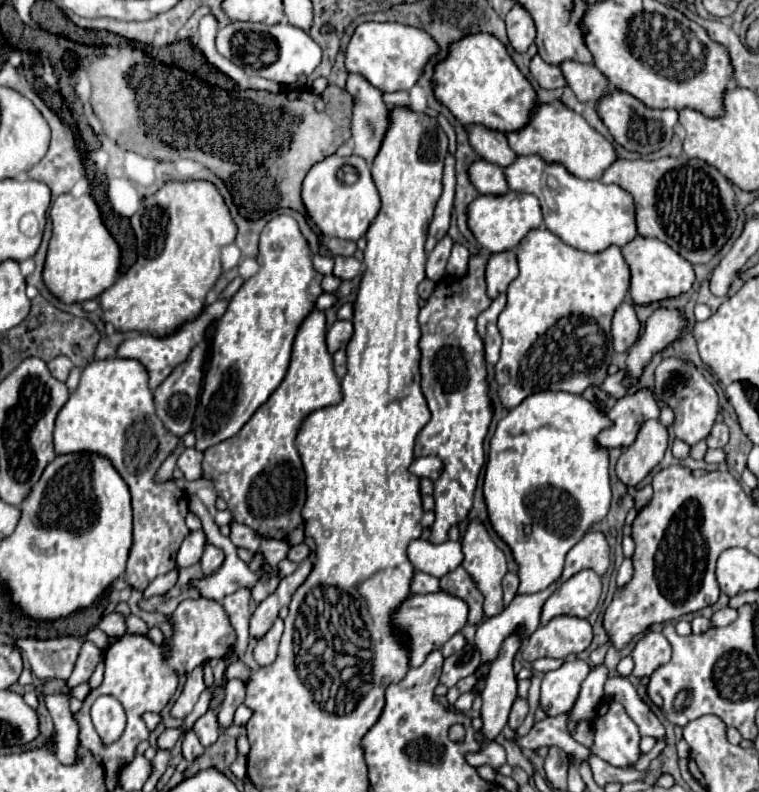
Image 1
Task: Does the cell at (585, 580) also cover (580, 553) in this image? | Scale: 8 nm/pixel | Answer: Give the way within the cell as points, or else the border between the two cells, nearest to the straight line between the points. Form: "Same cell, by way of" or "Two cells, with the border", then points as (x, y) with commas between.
Two cells, with the border (561, 582), (567, 581), (568, 579), (570, 579), (570, 577), (576, 575), (576, 573), (585, 570), (595, 571), (599, 576), (603, 578)

